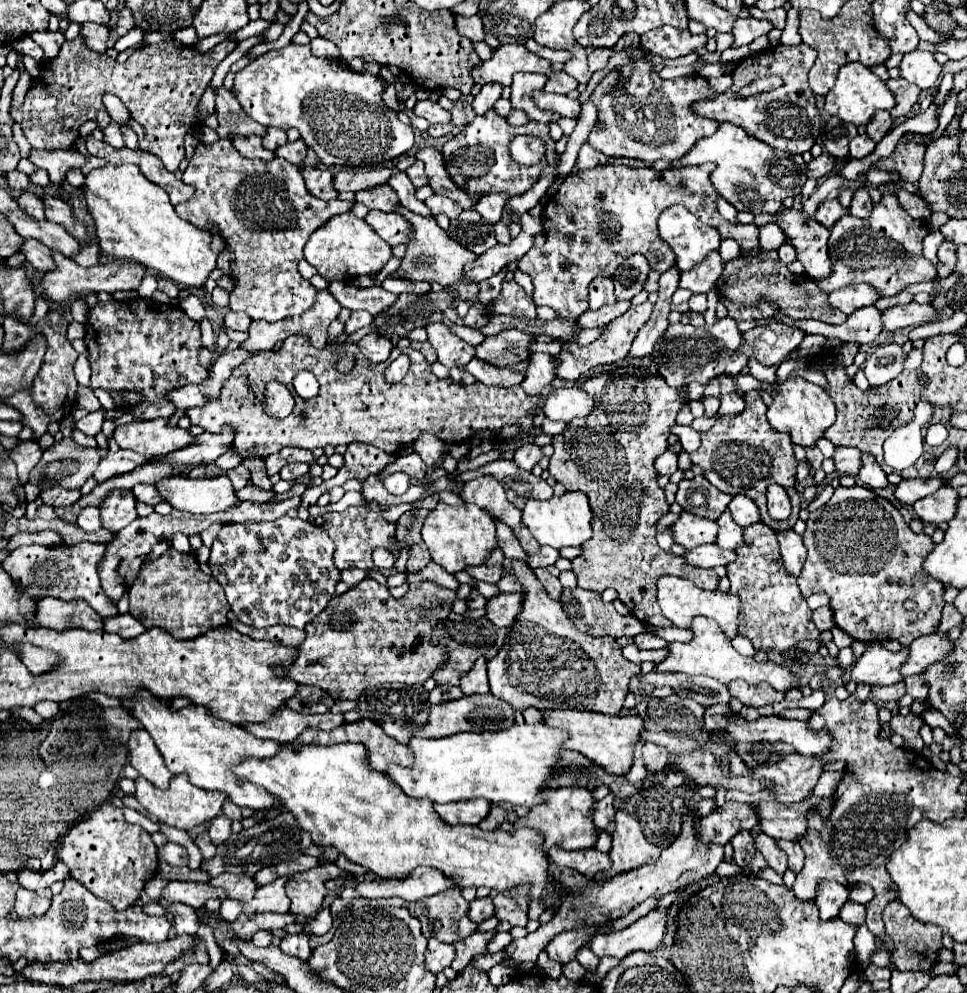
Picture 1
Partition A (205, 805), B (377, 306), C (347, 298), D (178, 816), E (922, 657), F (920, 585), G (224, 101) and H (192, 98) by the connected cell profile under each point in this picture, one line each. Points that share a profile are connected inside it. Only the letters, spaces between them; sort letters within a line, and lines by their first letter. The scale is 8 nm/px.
A D
B C
E
F
G
H

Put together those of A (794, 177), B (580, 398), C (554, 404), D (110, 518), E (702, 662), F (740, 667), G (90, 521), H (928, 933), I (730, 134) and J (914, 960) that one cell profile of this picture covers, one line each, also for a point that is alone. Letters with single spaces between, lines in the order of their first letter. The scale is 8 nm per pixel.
A I
B C
D
E F
G
H J

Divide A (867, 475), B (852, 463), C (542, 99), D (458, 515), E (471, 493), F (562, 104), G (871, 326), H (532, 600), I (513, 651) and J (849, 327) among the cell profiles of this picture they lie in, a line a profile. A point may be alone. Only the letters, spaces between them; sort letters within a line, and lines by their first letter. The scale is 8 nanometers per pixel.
A
B
C F
D
E
G J
H I

